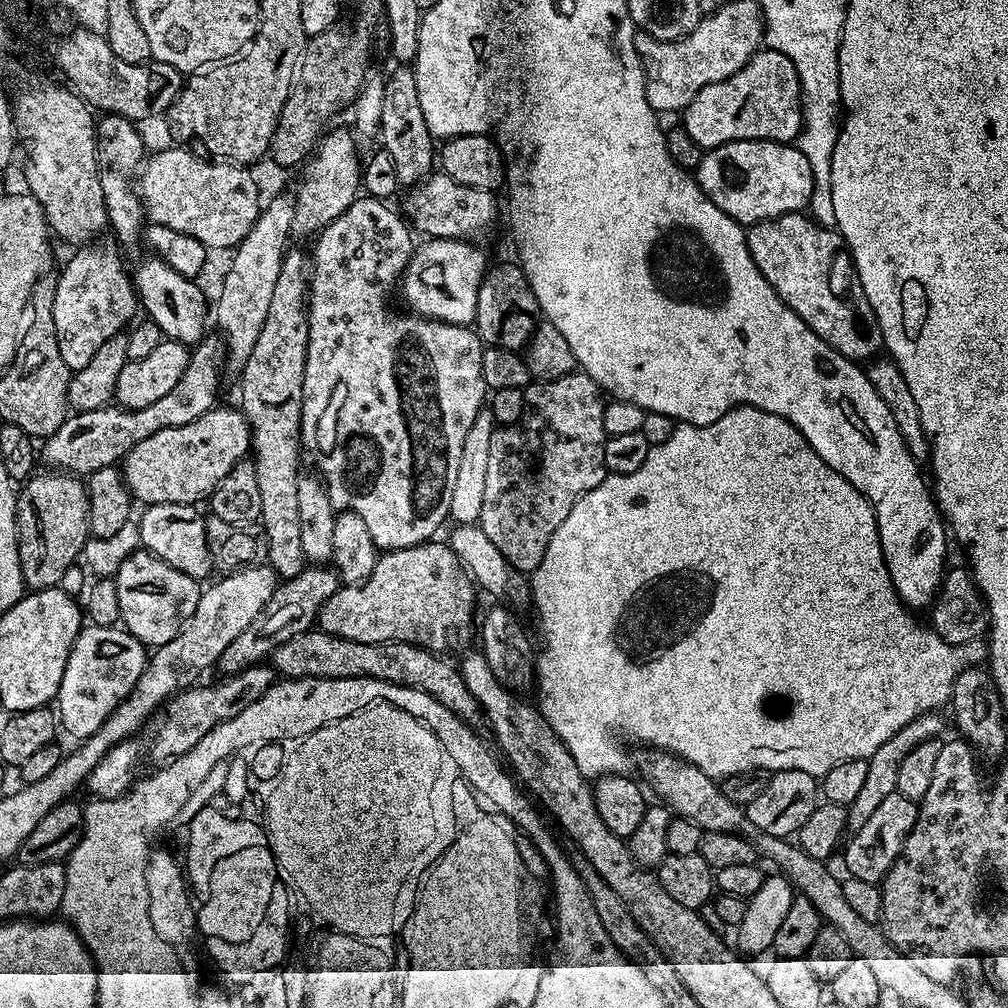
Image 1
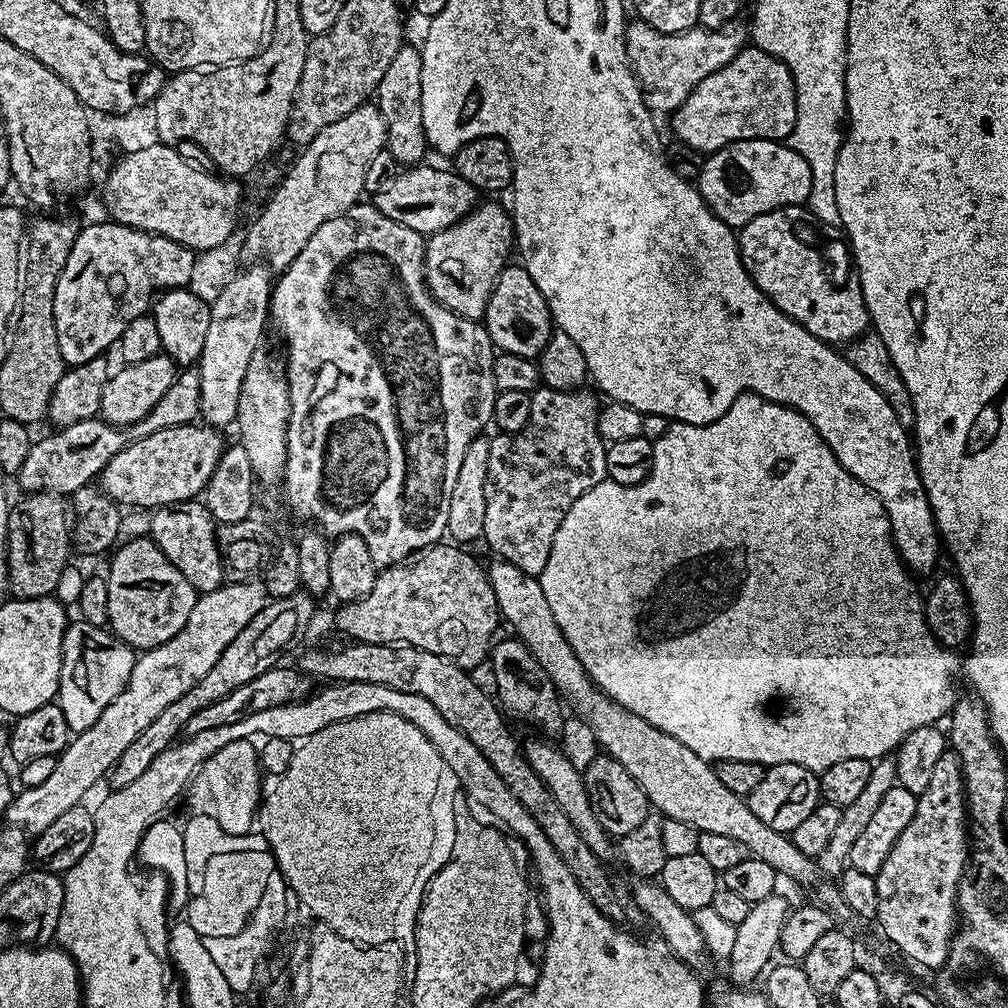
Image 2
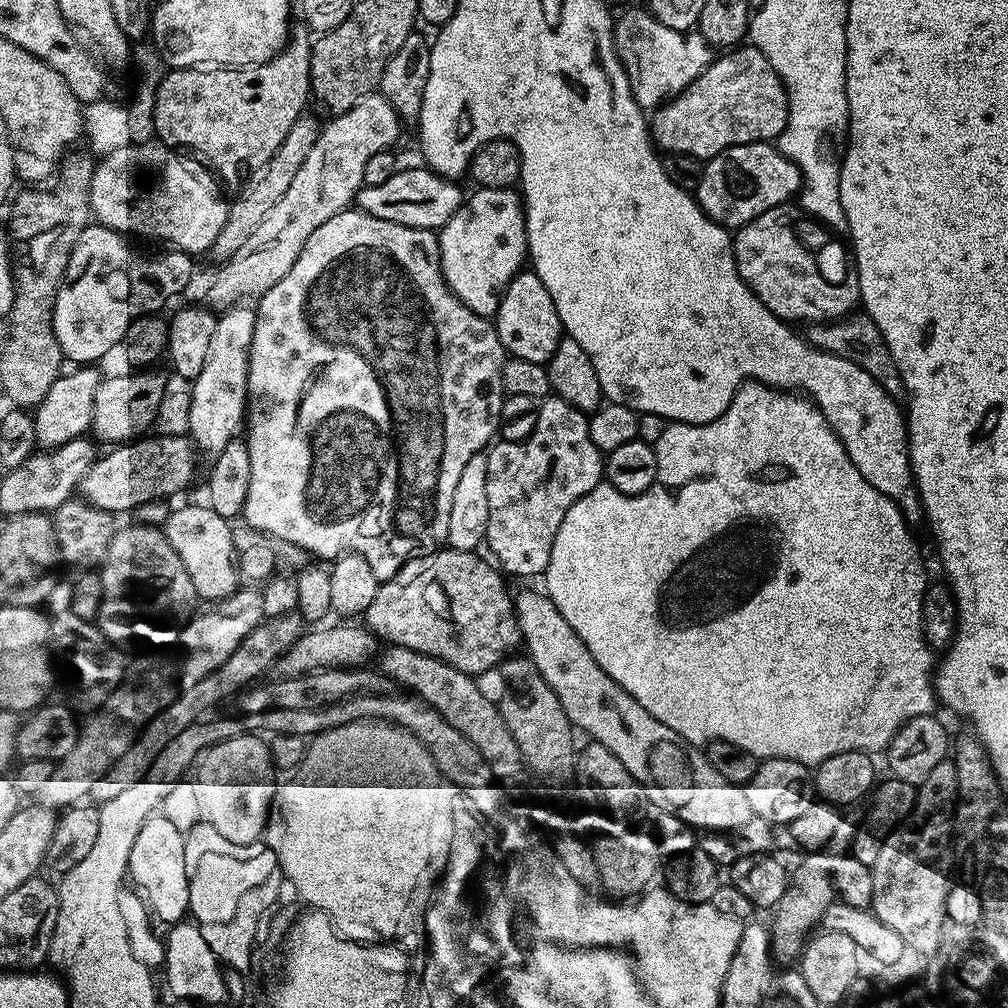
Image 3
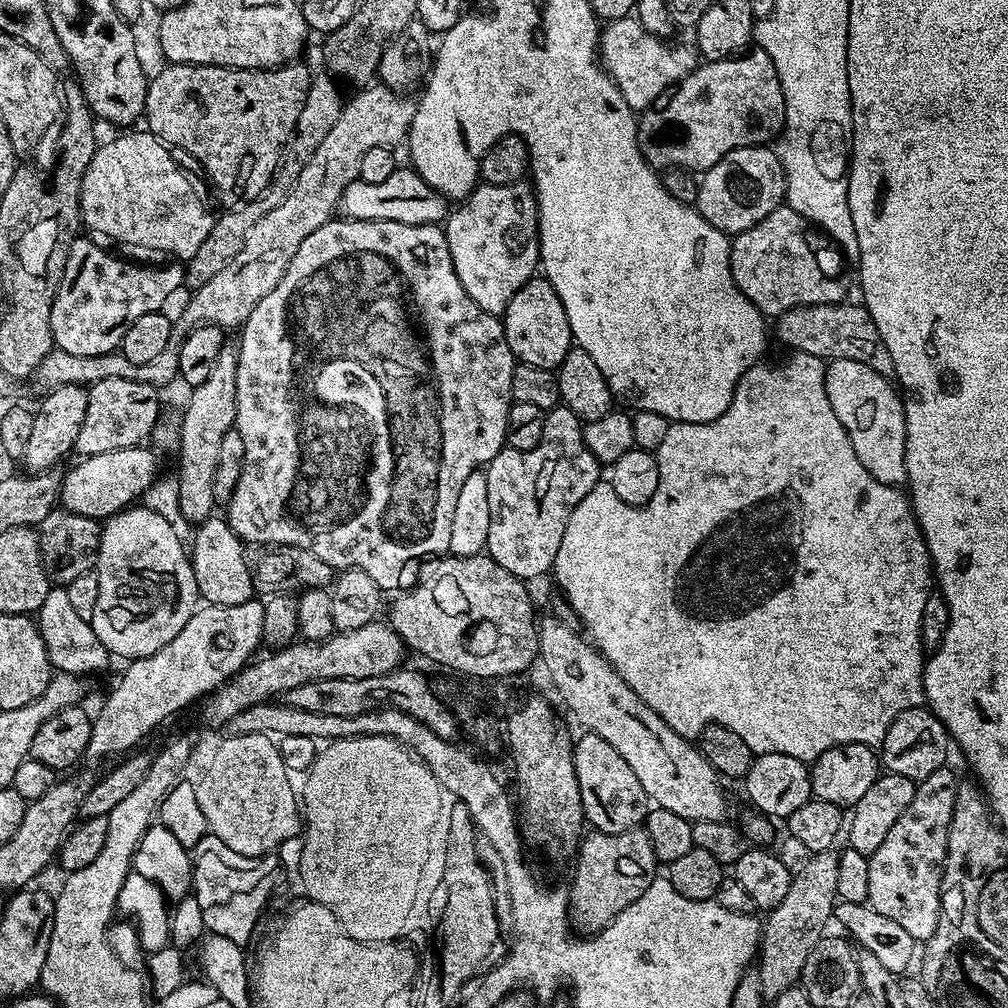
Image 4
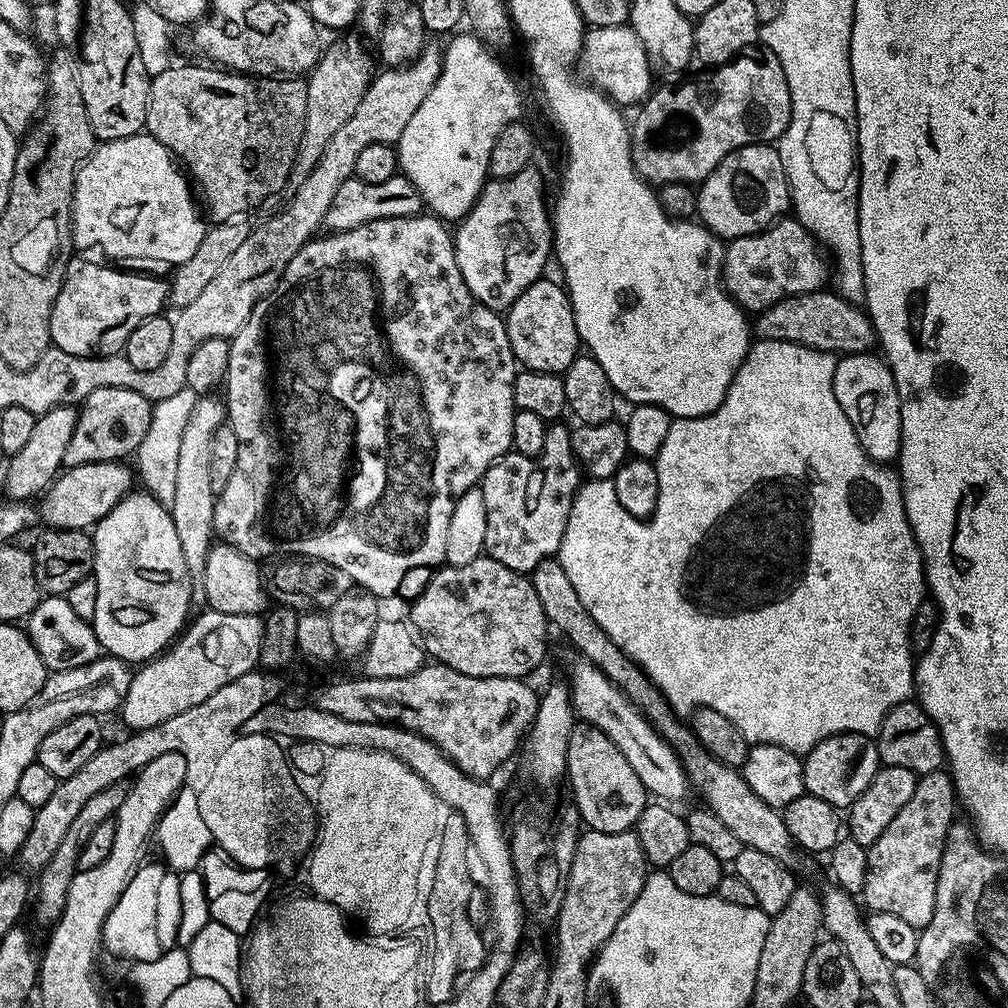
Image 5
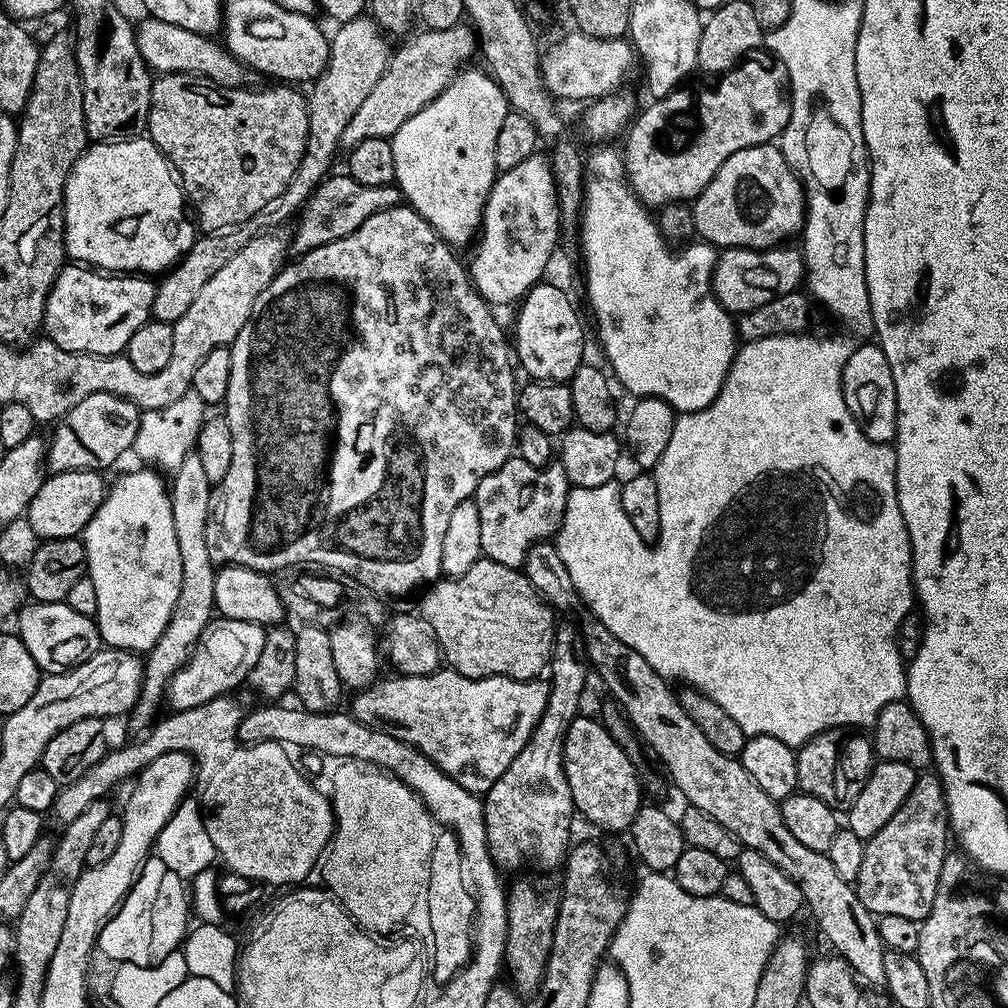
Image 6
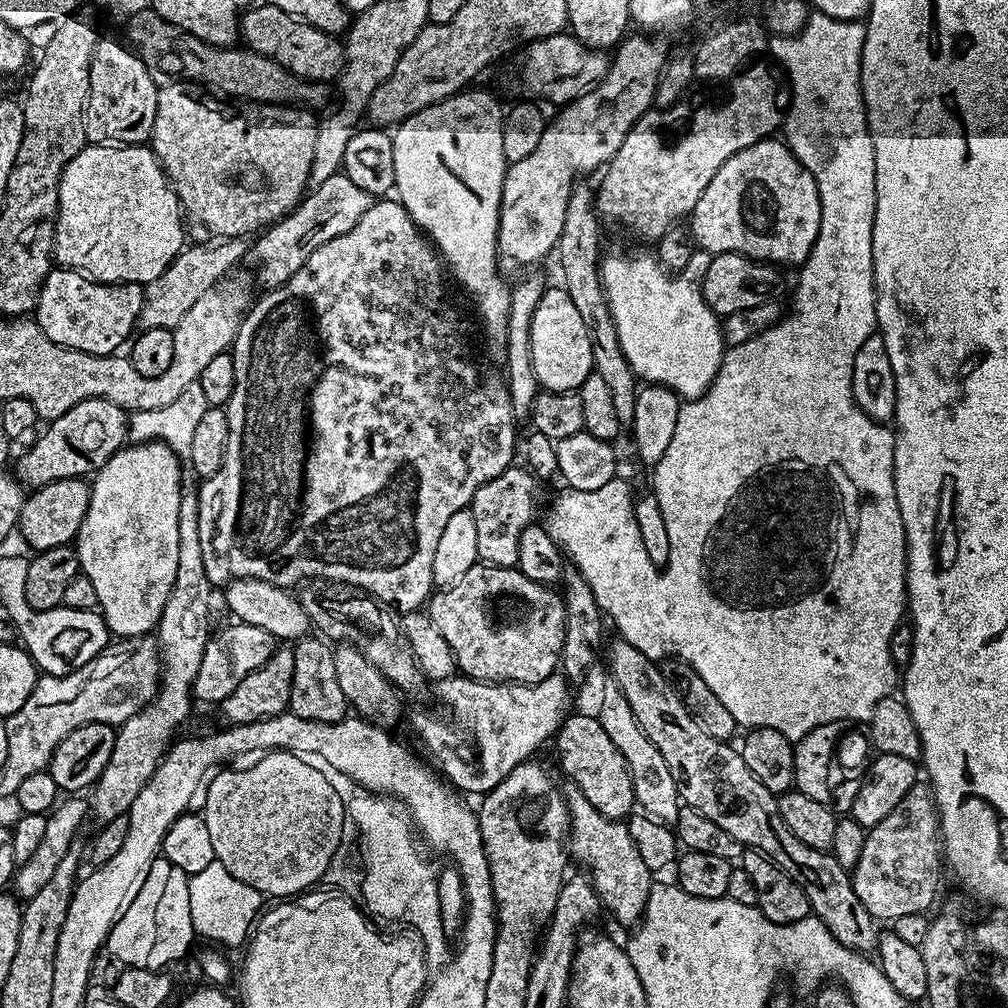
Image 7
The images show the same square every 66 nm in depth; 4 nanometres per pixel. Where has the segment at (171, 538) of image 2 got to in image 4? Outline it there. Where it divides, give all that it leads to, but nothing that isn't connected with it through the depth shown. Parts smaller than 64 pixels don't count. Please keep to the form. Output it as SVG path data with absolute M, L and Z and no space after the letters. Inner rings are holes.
M223 526L205 527L200 534L200 545L196 548L196 556L194 552L194 588L198 593L199 599L200 596L204 599L201 600L203 607L230 609L255 605L257 603L258 589L256 587L256 580L252 576L252 561L249 553Z

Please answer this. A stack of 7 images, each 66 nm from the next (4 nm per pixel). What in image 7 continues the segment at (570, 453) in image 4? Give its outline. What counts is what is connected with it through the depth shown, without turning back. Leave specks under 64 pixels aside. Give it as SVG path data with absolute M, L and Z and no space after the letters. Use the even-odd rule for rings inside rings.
M509 466L498 478L490 478L474 494L470 510L474 514L478 554L493 568L515 568L518 562L518 538L522 530L537 519L536 486L538 480L527 467Z

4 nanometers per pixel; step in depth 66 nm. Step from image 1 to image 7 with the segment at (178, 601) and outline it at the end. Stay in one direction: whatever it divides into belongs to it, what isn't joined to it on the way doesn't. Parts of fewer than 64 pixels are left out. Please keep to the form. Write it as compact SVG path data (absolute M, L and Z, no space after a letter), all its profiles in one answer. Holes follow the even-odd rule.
M161 441L130 444L112 455L106 466L100 468L91 481L90 502L86 510L86 518L82 518L82 526L76 535L74 547L80 563L80 571L86 578L90 578L90 582L94 585L94 591L98 593L98 611L104 617L104 625L113 637L149 635L162 618L166 598L170 598L170 590L174 586L174 573L178 571L178 504L182 487L180 464L180 458Z

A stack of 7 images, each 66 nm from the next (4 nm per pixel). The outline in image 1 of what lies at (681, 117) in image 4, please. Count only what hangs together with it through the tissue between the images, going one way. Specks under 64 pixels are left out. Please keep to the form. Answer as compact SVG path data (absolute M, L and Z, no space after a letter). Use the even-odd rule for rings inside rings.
M765 47L753 54L750 62L746 62L742 70L738 70L738 74L730 74L730 78L714 82L710 86L702 86L702 90L694 94L694 98L684 109L682 119L682 126L690 134L690 138L694 138L694 142L698 142L698 146L705 150L735 140L773 140L775 144L795 141L804 125L804 112L800 108L798 70L786 54Z

